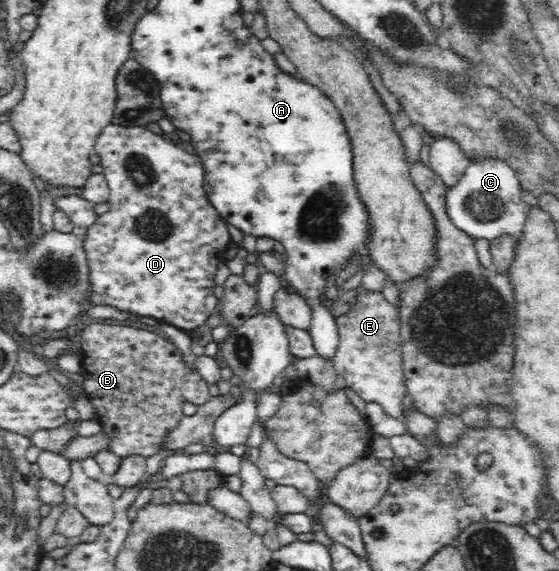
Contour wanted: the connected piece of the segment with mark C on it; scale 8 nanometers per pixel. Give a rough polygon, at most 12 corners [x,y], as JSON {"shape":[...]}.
{"shape":[[470,158],[444,185],[470,237],[522,237],[527,205],[507,161]]}

